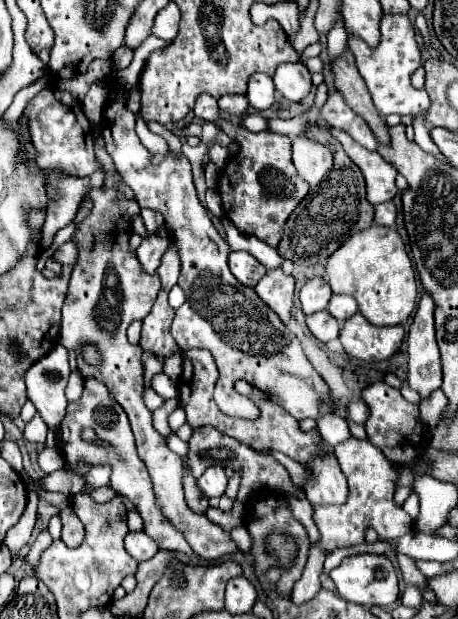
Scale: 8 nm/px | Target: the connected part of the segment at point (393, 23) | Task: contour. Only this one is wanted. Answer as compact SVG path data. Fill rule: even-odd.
M382 16L380 22L380 44L376 50L370 50L366 44L362 44L356 38L348 38L348 44L356 56L356 66L372 94L374 106L382 116L388 114L410 114L416 116L424 112L430 104L430 98L424 90L416 90L410 86L410 74L420 66L420 50L416 46L414 28L408 20L408 16Z

